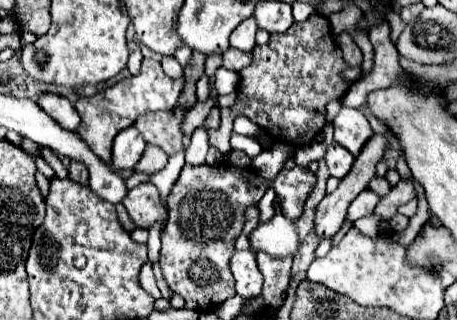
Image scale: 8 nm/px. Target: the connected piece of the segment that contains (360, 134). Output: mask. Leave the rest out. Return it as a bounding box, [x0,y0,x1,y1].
[332,106,372,156]

